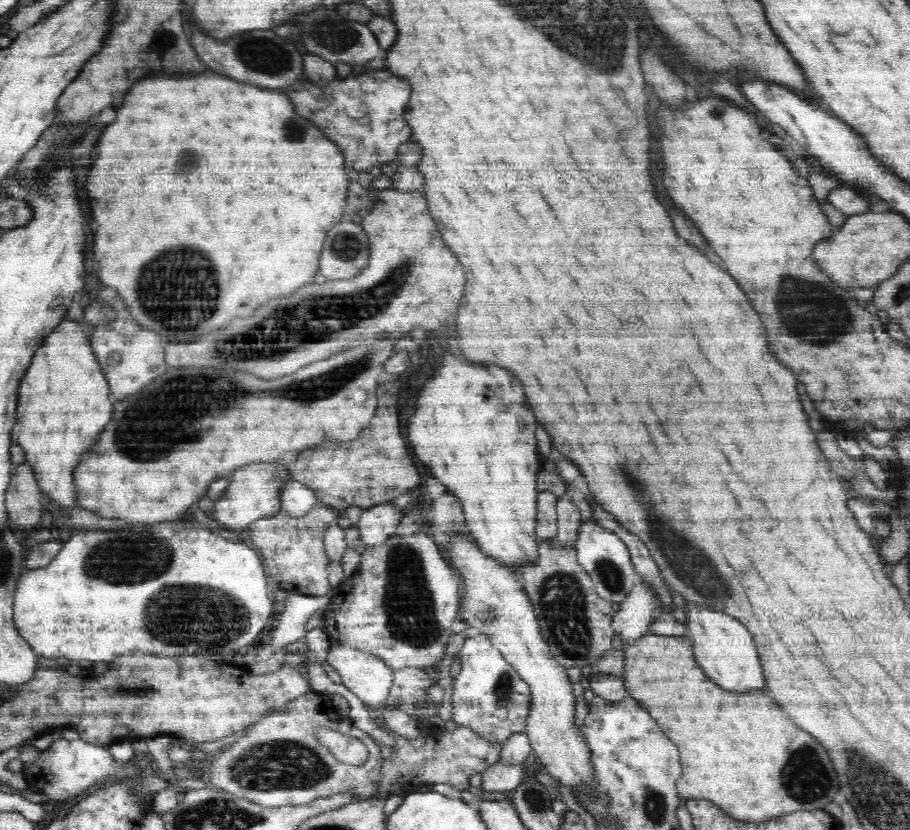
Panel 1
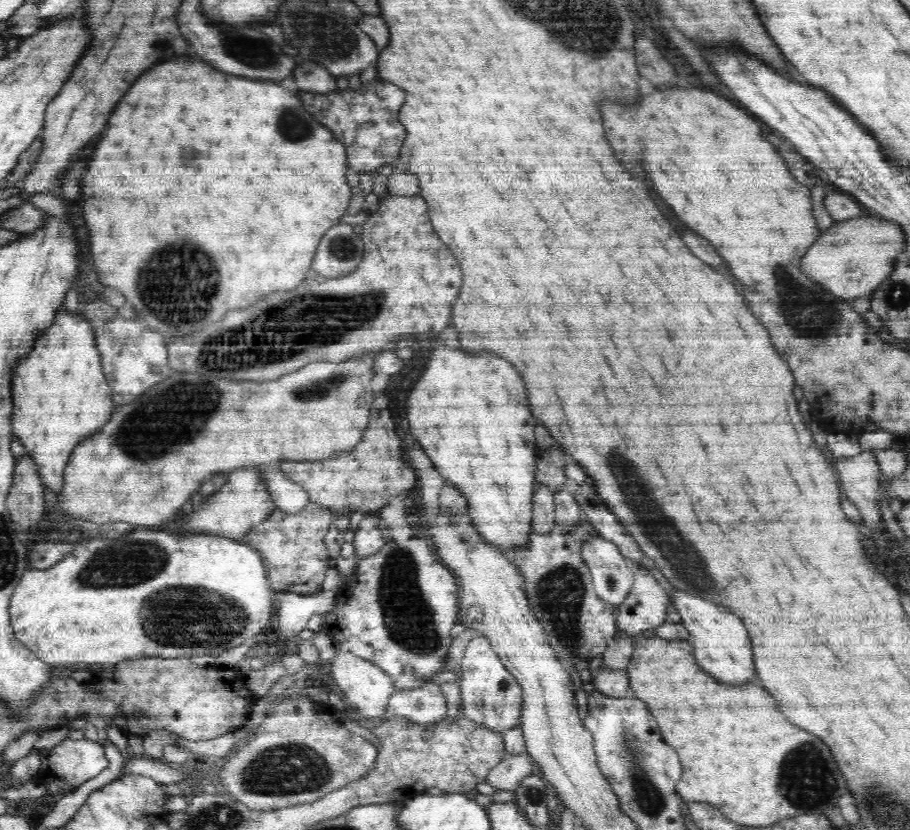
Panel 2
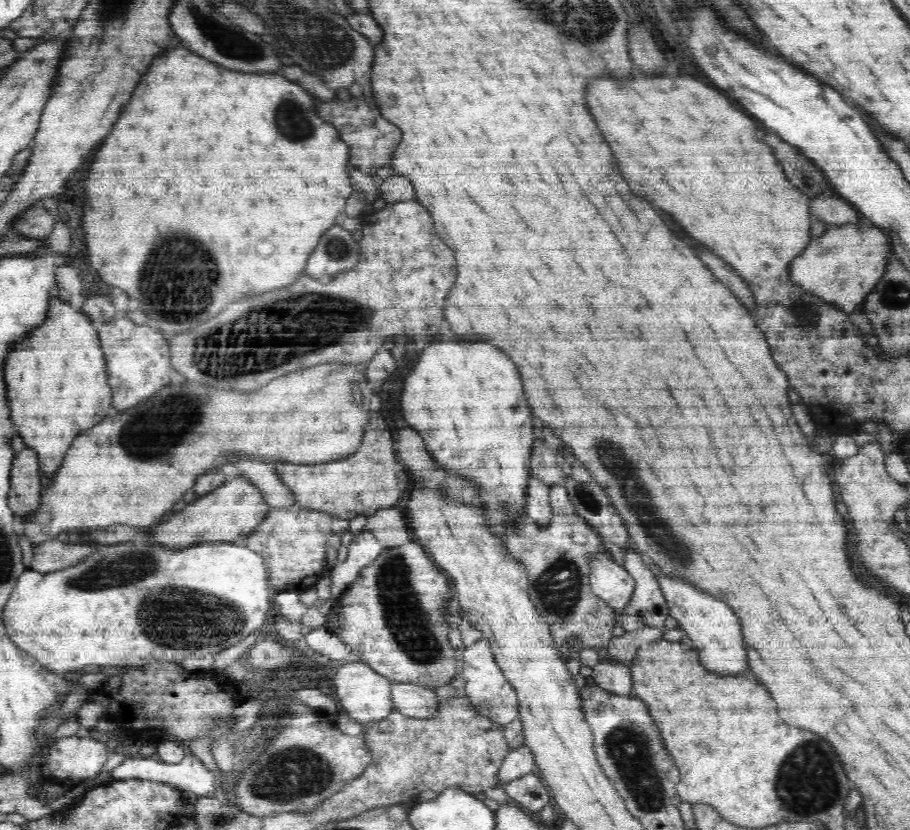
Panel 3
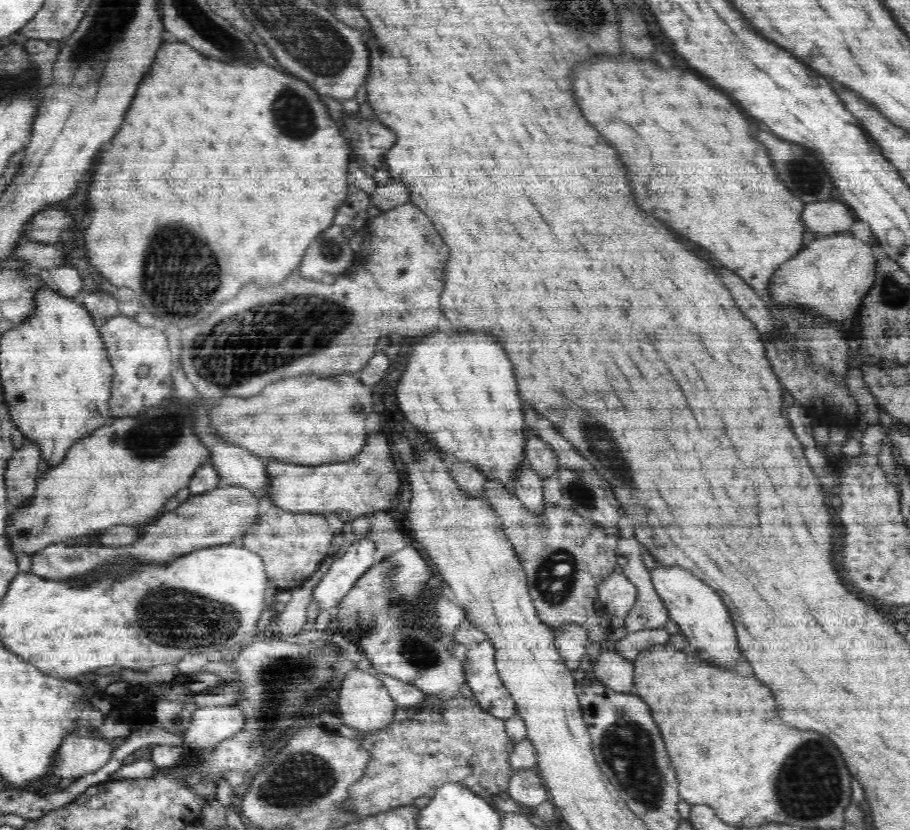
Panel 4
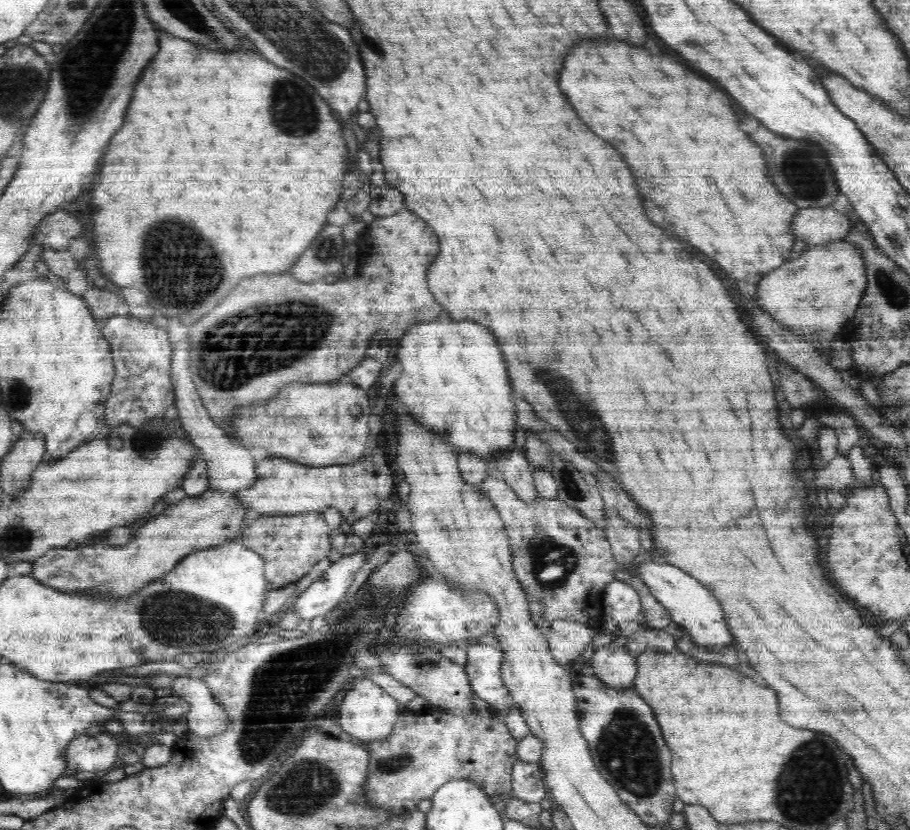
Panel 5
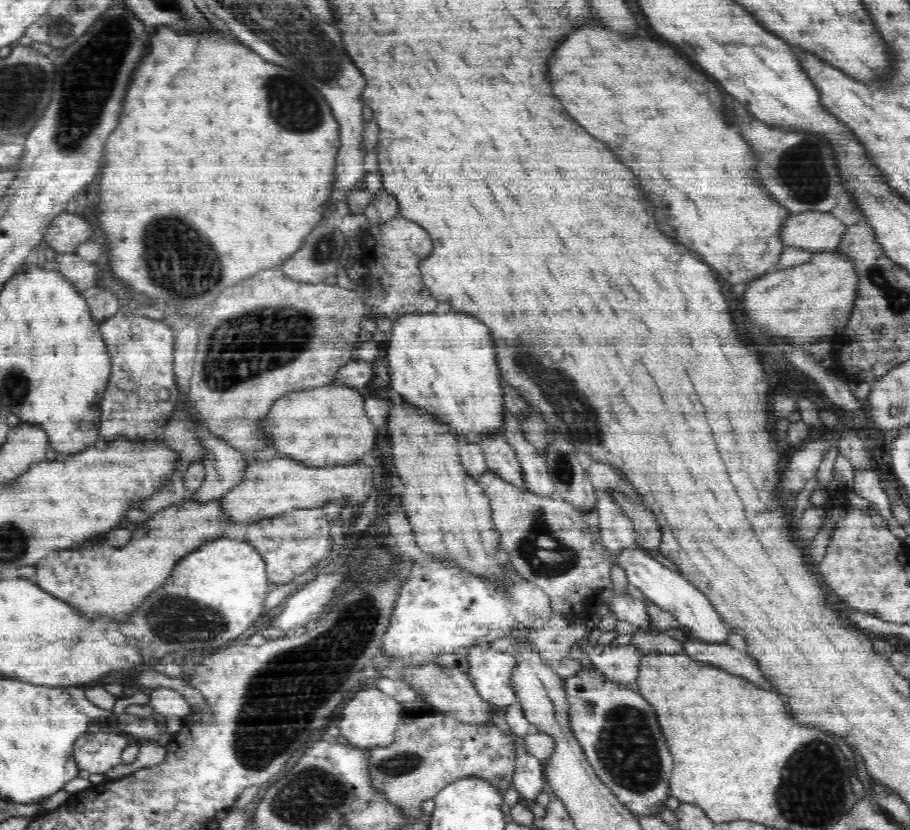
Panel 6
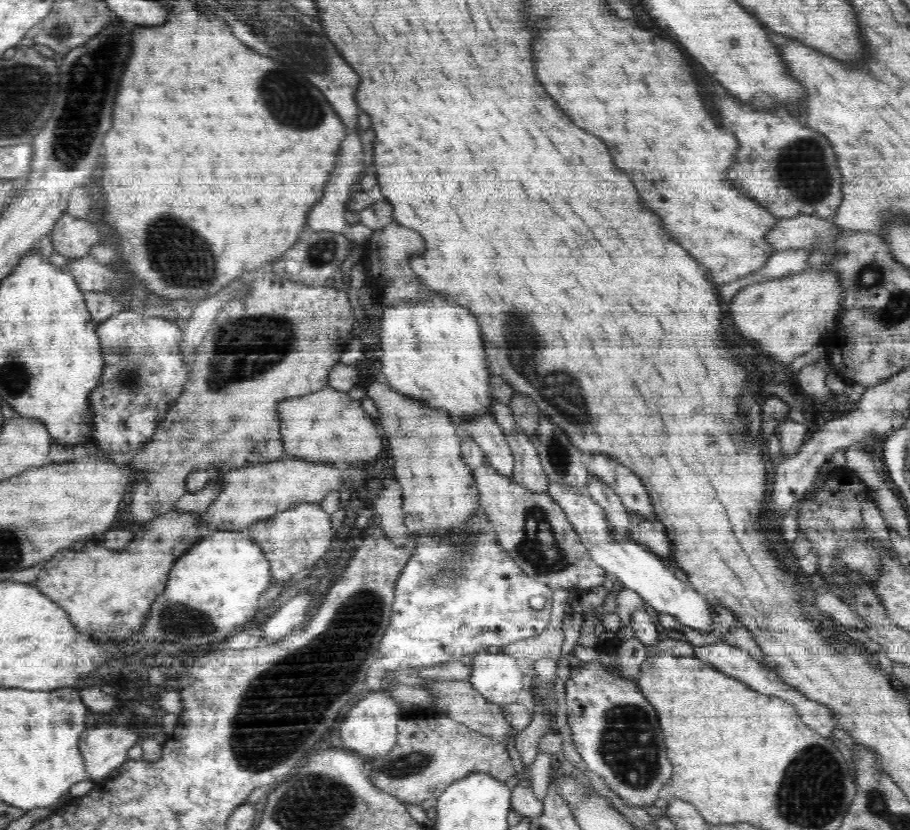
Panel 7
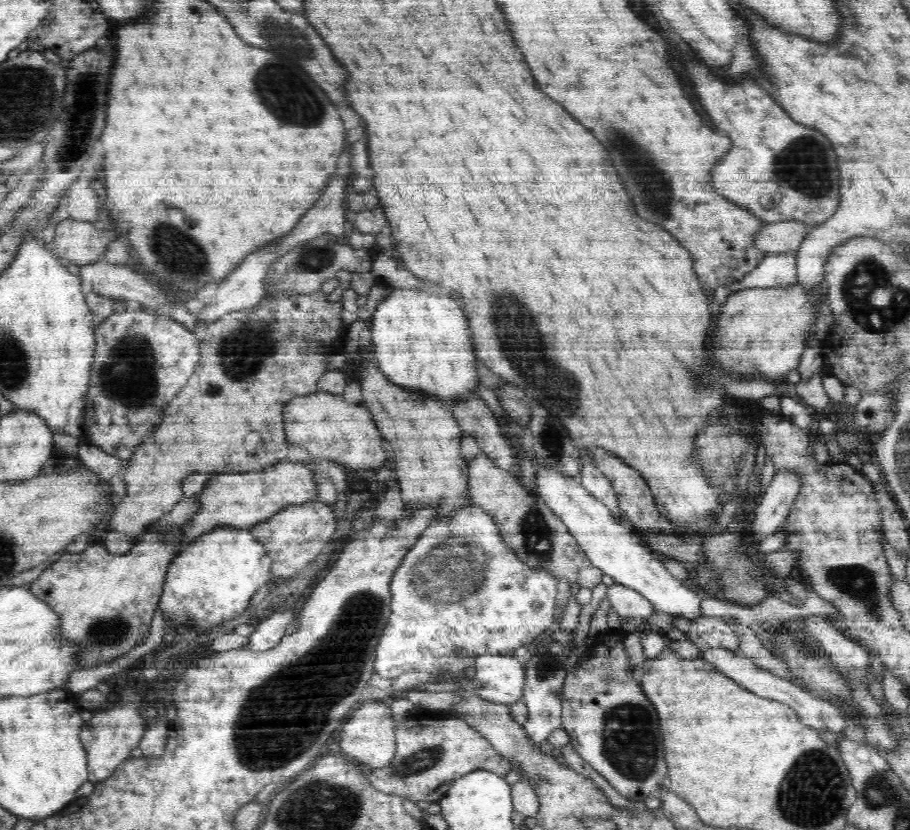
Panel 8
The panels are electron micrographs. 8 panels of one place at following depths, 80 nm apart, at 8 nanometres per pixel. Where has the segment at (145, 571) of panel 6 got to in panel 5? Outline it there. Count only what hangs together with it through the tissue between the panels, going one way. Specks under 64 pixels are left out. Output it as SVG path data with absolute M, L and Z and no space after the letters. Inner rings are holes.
M204 491L180 499L157 516L140 523L135 537L122 546L50 548L32 564L31 576L62 592L98 592L101 596L130 596L143 585L159 580L190 553L232 541L244 520L244 504L230 492Z

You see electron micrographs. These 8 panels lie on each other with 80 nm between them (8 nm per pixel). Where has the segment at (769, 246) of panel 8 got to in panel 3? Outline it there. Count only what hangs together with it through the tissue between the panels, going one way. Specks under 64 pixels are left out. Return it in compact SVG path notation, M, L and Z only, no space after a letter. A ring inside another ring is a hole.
M816 197L809 204L809 215L828 228L844 224L857 224L859 212L841 197Z

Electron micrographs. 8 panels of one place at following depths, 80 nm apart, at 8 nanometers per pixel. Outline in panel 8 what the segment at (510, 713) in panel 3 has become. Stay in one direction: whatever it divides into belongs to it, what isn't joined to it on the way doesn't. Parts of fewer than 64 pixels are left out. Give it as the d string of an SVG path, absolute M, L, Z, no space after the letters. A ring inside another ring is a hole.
M486 653L474 658L471 661L471 665L475 666L475 676L470 686L484 700L490 700L491 703L509 705L518 701L523 695L525 673L522 669L522 662L513 655Z

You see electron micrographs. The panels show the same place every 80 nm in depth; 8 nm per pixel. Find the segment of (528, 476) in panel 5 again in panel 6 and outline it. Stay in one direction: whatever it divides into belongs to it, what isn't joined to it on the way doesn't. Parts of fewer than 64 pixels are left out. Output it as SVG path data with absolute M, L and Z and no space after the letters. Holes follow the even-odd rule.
M490 436L482 440L478 446L482 446L487 470L496 473L502 480L515 487L520 487L520 490L528 492L518 457L504 436Z

